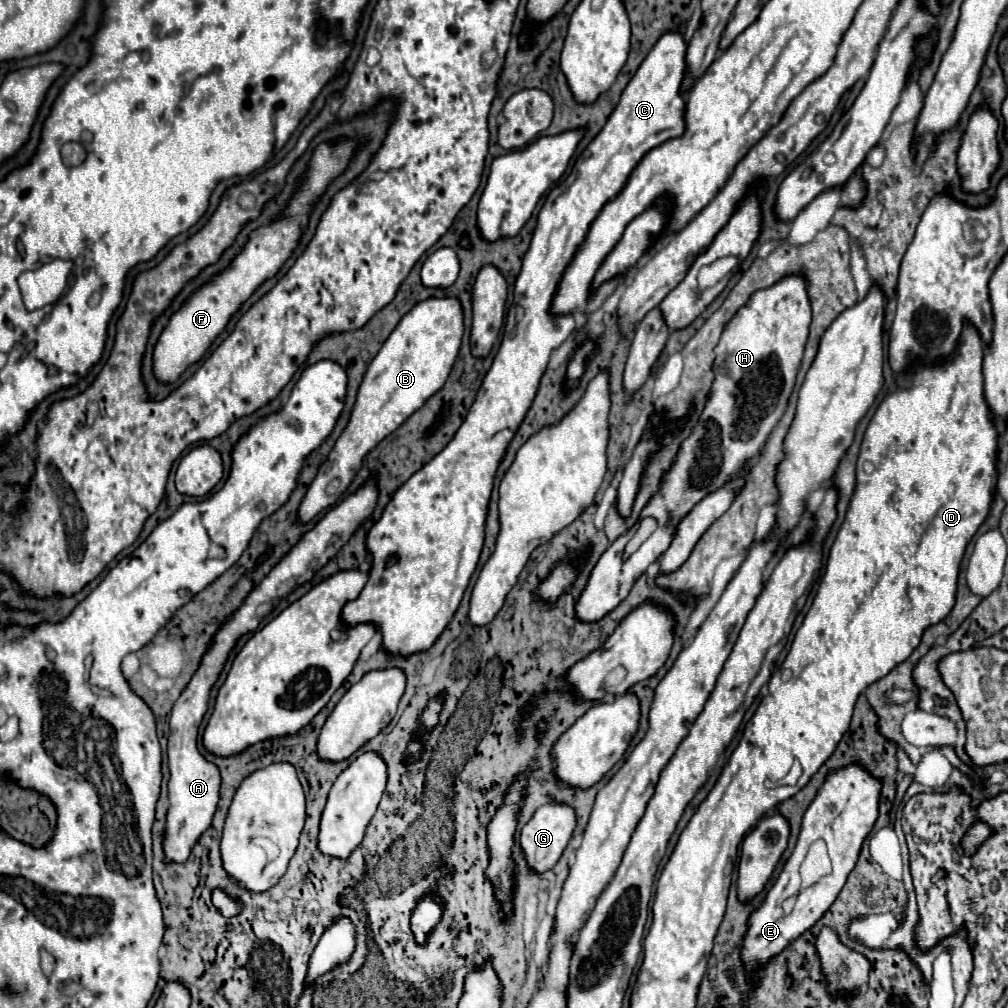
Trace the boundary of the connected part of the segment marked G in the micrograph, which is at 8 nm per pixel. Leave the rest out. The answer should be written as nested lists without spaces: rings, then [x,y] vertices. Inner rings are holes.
[[[545,804],[545,806],[537,808],[533,818],[521,828],[521,836],[519,836],[523,856],[525,856],[529,870],[533,870],[535,874],[543,874],[543,872],[551,870],[557,864],[557,860],[561,858],[573,830],[575,830],[573,808],[569,808],[565,804]]]

